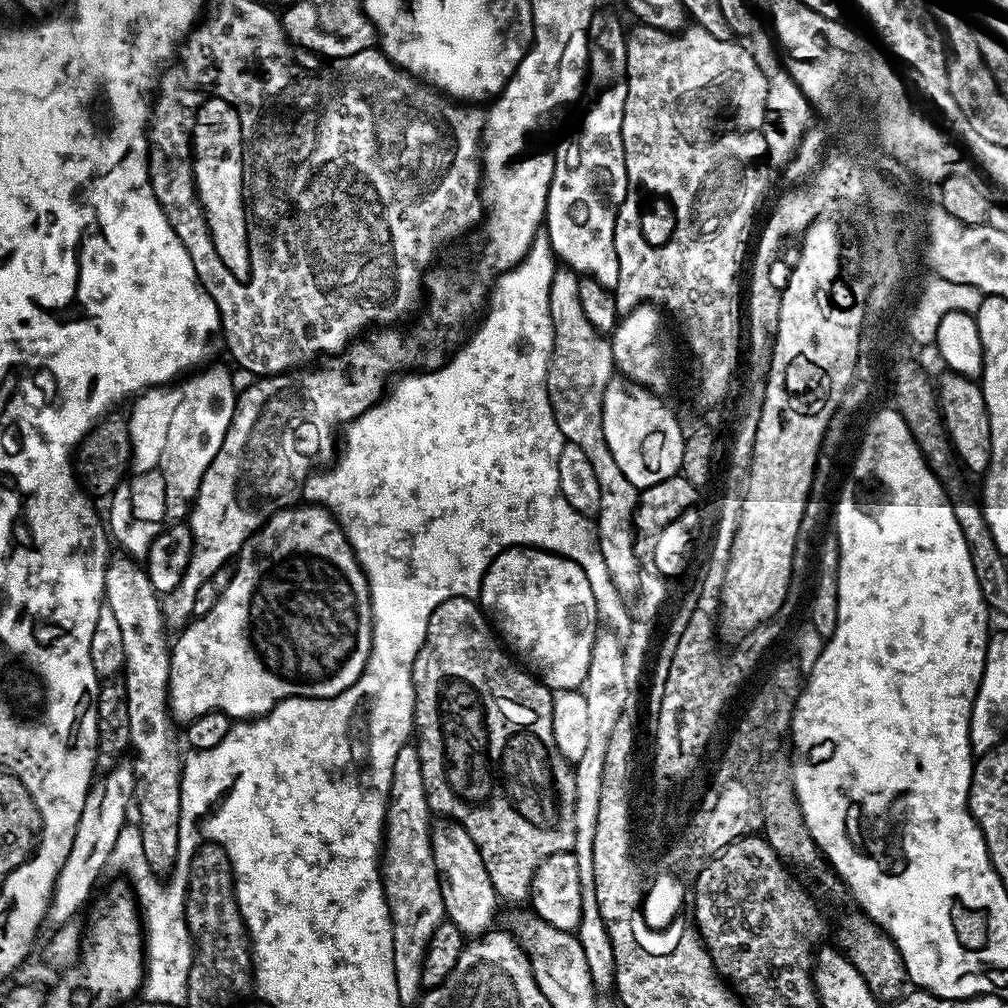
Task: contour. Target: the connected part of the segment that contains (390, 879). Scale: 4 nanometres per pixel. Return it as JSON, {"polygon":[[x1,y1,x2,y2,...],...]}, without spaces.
{"polygon":[[405,750,390,766,384,806,377,828,374,859,390,910,390,926,394,930,394,966,401,985,408,986,420,976,421,952,434,922,445,911,442,890,438,890,438,874,431,862,424,833,423,814,426,797,419,778,418,762]]}

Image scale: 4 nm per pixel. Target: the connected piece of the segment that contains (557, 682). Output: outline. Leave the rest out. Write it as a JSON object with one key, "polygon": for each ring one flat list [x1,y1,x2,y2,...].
{"polygon":[[538,546,511,548,498,558,498,562,494,562,482,586,480,596,491,623,502,637,503,647,511,650,517,657,524,656,523,667,539,677,547,692,559,698,575,695,583,689,589,677,593,651,596,649,597,635,602,627,602,621,598,614,598,594,594,590,594,582,590,574,586,574,586,570,578,566,578,562,562,558]]}

